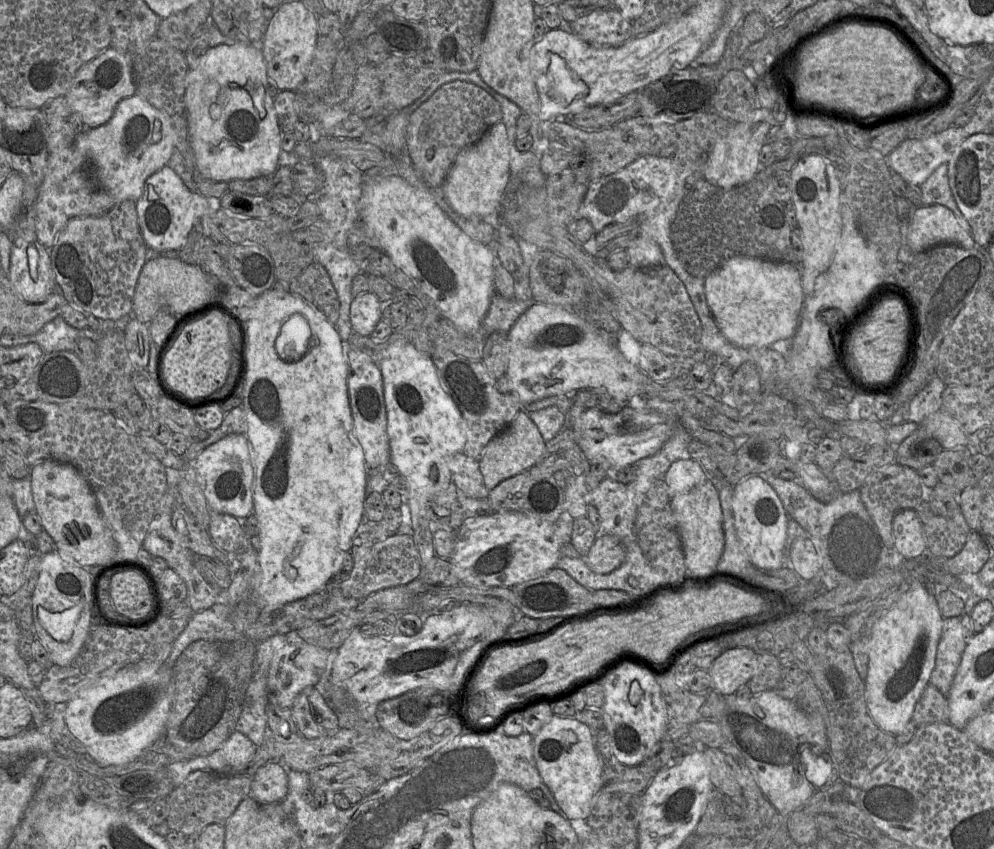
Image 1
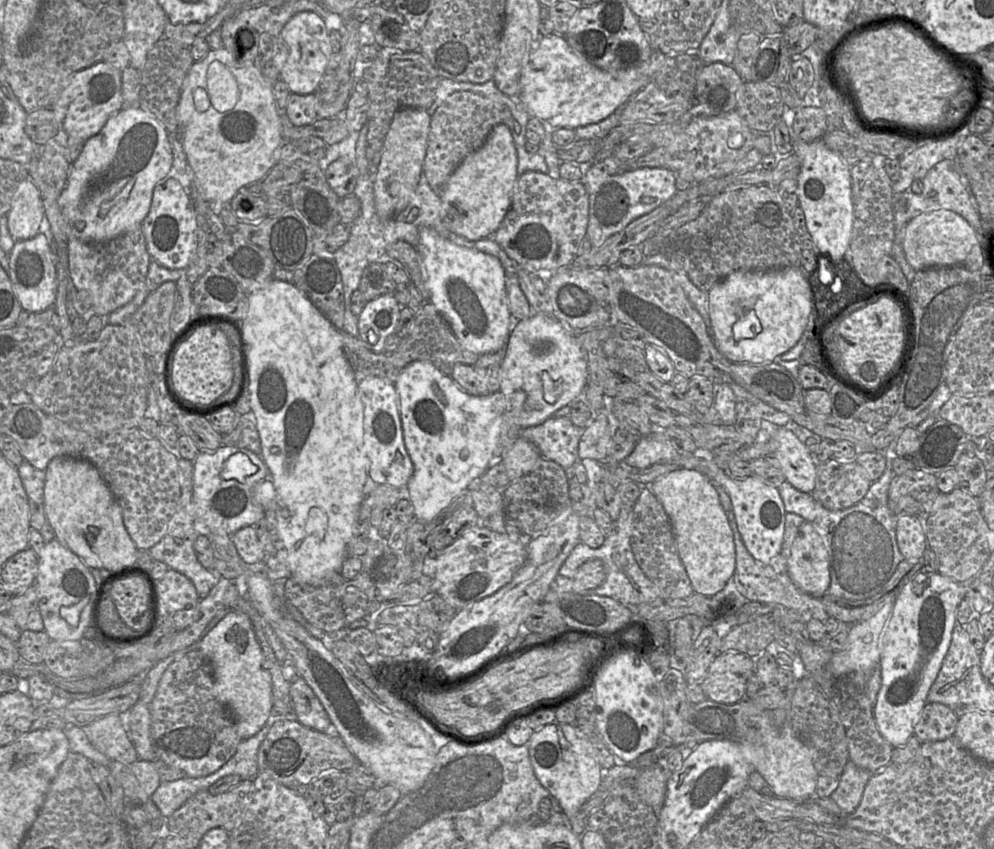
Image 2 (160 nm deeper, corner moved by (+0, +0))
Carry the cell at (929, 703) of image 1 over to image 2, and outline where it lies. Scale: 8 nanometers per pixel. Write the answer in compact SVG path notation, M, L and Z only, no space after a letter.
M927 702L914 727L923 742L941 741L955 736L959 717L946 705Z

